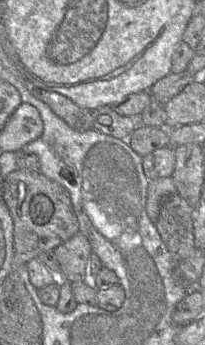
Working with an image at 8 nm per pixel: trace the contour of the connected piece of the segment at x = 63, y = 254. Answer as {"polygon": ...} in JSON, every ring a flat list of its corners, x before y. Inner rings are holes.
{"polygon":[[81,232,54,249,63,280,87,281,86,266,92,253,90,243]]}

